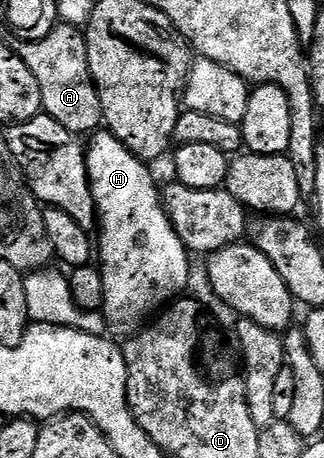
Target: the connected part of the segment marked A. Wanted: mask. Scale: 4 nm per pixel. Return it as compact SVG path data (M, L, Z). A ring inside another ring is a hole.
M61 23L53 28L50 34L46 34L46 38L21 43L18 51L20 57L26 62L26 66L30 66L30 74L34 74L34 79L38 82L38 90L42 90L43 115L54 118L54 122L58 122L58 126L62 126L67 132L73 134L81 134L80 132L92 134L101 127L100 99L88 69L86 42L83 31L79 27Z

